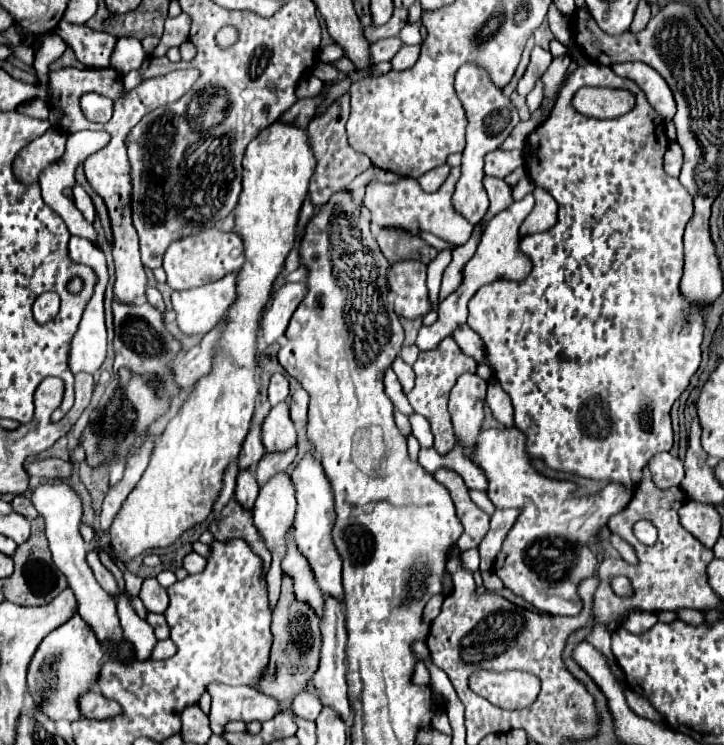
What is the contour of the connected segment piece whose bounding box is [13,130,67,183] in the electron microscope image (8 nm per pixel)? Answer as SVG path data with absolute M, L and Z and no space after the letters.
M49 130L41 137L38 137L23 148L21 155L15 159L13 169L15 175L23 181L23 183L33 183L39 177L39 171L43 171L43 167L47 163L53 163L55 159L59 159L59 155L63 153L67 135L57 130Z

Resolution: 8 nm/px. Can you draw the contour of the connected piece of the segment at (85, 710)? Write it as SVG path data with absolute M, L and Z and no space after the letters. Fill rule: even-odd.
M89 691L79 697L79 711L87 719L109 719L119 715L119 703L105 699L99 691Z

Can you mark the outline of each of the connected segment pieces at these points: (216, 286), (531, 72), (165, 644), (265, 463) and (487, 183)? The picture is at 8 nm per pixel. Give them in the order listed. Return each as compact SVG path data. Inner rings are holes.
M235 273L215 283L209 283L207 287L197 287L195 291L177 291L173 293L171 303L173 303L173 311L177 313L175 321L185 335L205 335L221 321L233 299L235 299Z
M535 47L533 51L531 51L531 63L529 63L529 67L527 67L527 71L525 71L525 75L523 75L523 79L519 81L519 87L517 87L517 93L519 95L529 95L531 91L533 91L533 87L535 87L535 83L537 83L537 79L545 73L545 69L551 65L551 53L549 51L545 51L545 49L541 49L541 47Z
M165 639L165 641L157 641L151 659L169 659L171 655L175 655L175 643L171 643L171 639Z
M295 447L291 451L287 451L285 455L263 455L263 459L257 463L255 467L255 479L259 483L259 487L263 487L271 477L275 477L281 471L287 471L287 467L293 463L295 459Z
M486 176L483 179L483 185L487 191L490 206L484 215L483 229L486 228L488 222L499 212L510 206L514 200L512 197L511 187L501 179Z

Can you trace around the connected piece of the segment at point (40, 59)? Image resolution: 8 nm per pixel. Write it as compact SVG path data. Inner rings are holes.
M47 33L41 41L41 47L35 51L35 71L37 71L37 79L41 85L47 83L47 73L49 73L49 65L59 59L65 51L65 41L57 35L57 33Z

